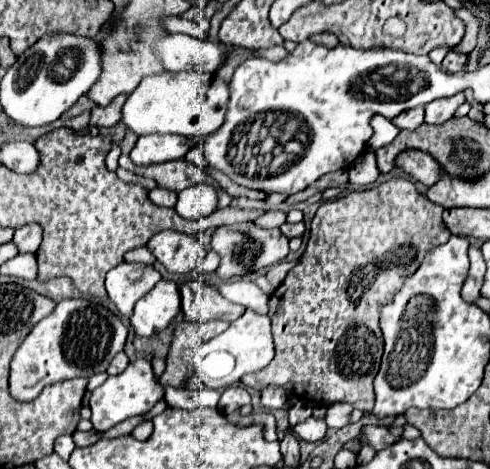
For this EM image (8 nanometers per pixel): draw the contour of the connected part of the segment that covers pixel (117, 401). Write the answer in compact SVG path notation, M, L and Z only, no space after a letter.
M138 358L134 362L128 364L128 368L118 374L118 376L110 376L108 382L104 382L102 386L93 390L89 400L91 409L91 422L93 428L100 432L105 432L108 428L116 426L118 422L126 420L128 412L132 412L132 416L140 416L146 414L148 410L152 410L160 400L164 398L164 388L156 382L156 376L152 372L150 360L148 358Z

